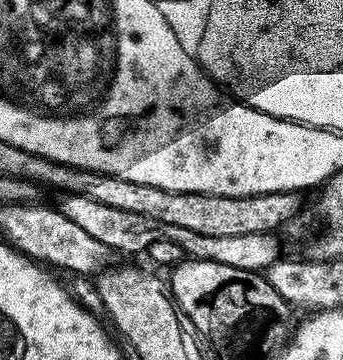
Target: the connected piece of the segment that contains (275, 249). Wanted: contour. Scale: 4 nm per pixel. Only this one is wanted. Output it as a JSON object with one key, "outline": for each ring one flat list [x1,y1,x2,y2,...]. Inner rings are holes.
{"outline":[[63,194,58,197,57,207,69,222,81,226,85,234,97,238,97,242,105,242,112,253,139,252,146,253,153,242,173,242,181,246,184,257,192,260,208,260,221,262,225,266,237,266,237,270,249,270,262,273,275,260,280,259,279,244,272,233,237,234,230,238,217,238,213,234,196,234,193,230,184,230,182,226,169,226,165,222,157,222,157,218,149,218,149,214,133,214,130,210,117,210,114,206,104,206,102,202,93,202,93,198,85,198,81,194]]}

